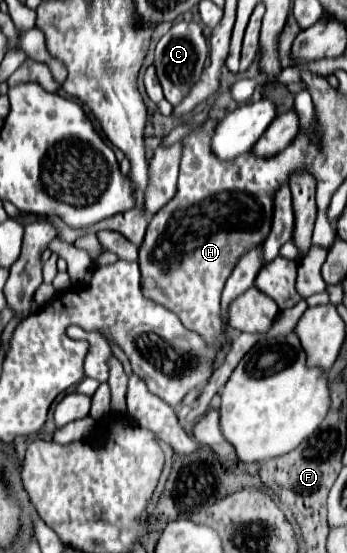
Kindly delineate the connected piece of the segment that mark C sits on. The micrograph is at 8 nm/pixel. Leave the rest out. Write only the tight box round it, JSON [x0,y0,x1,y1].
[153,21,209,107]

